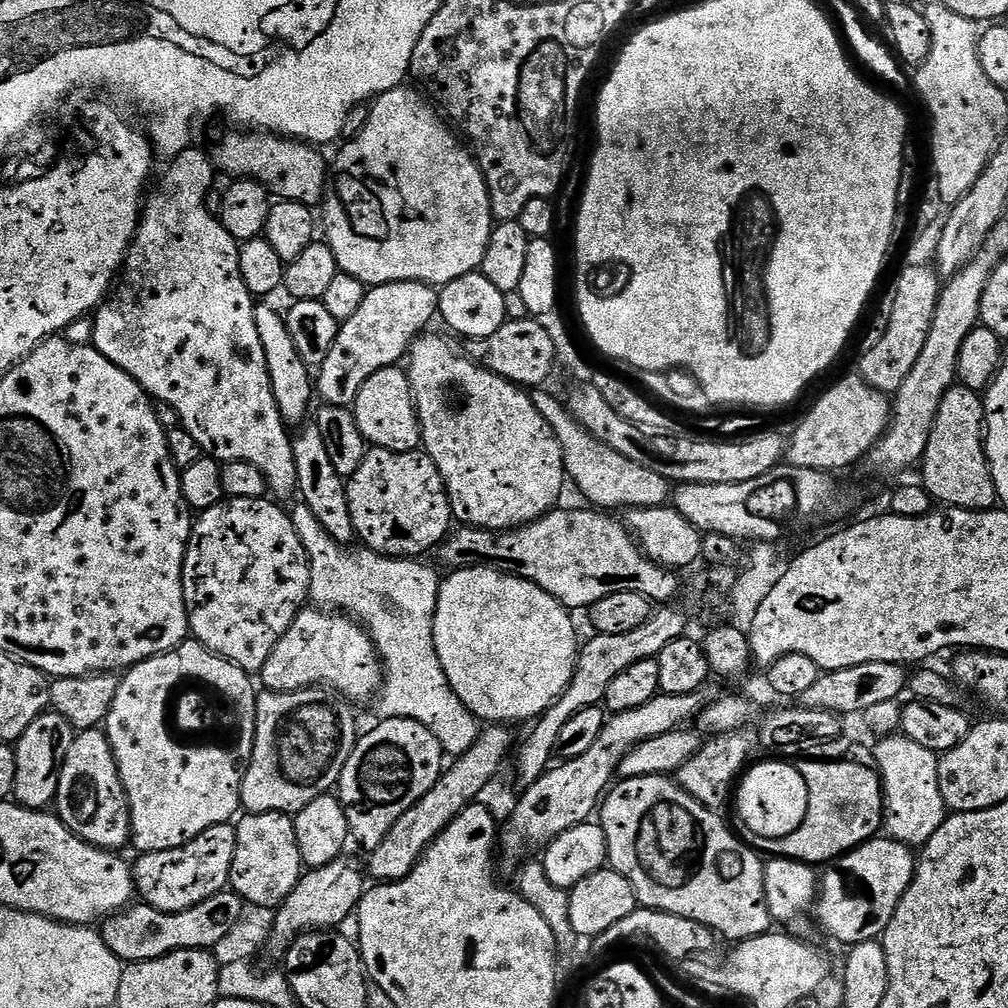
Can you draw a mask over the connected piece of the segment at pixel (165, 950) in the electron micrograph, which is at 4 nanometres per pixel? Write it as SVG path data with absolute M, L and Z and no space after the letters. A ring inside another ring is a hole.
M225 890L214 894L210 898L206 898L206 902L198 902L198 906L190 906L181 912L163 912L154 906L143 902L133 903L131 906L114 912L107 917L99 925L98 931L100 937L106 942L106 946L110 946L110 950L119 960L128 964L137 964L138 962L146 962L154 958L162 958L171 952L177 952L183 948L202 948L212 950L222 938L230 935L231 931L238 926L241 919L246 913L246 905L241 900L237 892Z

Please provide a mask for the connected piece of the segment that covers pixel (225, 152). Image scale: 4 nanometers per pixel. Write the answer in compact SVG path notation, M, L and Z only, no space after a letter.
M236 130L221 138L220 144L210 148L210 159L217 173L225 172L228 178L251 178L268 189L273 197L280 200L296 200L300 204L316 206L321 203L326 183L326 160L319 156L313 145L298 140L289 140L282 136L256 130Z

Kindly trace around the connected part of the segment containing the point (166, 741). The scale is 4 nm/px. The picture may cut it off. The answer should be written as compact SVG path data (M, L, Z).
M189 638L170 652L163 652L123 673L118 694L114 694L114 706L110 706L110 714L106 721L108 741L116 759L116 769L120 771L120 781L124 784L124 792L128 795L128 809L132 815L131 843L136 843L136 852L157 852L158 850L174 850L219 824L229 823L232 815L241 811L240 783L244 780L244 769L247 768L254 750L254 734L256 733L256 697L258 688L252 685L253 677L243 672L237 664L214 654L206 645L195 638Z

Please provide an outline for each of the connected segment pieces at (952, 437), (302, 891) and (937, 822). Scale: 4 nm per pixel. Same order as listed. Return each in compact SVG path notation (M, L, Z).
M954 386L950 390L946 390L946 394L938 406L934 426L930 430L930 442L926 442L922 461L923 468L922 487L928 491L928 495L937 505L965 508L971 512L987 512L989 508L997 507L996 487L988 469L988 459L984 453L984 401L981 393L963 386Z
M341 854L337 860L330 861L326 866L305 871L301 875L298 886L284 899L284 903L275 909L272 935L267 941L267 947L273 948L277 954L288 951L288 947L301 936L304 931L332 930L344 919L355 913L361 898L366 891L366 872L356 860L351 860L348 854Z
M902 734L881 737L876 744L872 756L884 791L885 833L908 847L923 847L948 817L948 809L938 786L939 755Z

